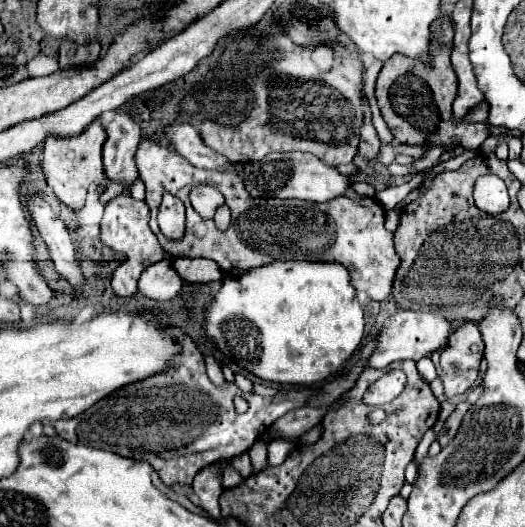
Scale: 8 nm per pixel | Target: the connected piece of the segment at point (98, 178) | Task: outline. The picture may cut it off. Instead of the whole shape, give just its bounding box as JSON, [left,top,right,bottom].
[41,119,107,209]

